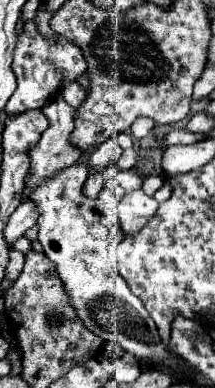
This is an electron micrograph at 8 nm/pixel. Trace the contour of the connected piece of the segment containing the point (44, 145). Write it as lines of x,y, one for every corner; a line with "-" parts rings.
60,91
54,93
48,103
42,107
42,113
46,113
46,119
48,119
48,129
42,133
40,141
34,145
34,149
30,151
30,171
28,171
28,177
26,177
26,183
24,183
24,191
22,191
22,199
28,199
32,195
32,191
42,185
44,181
48,179
54,179
62,169
74,165
78,159
80,159
80,151
74,149
70,145
70,133
72,133
72,125
74,125
74,107
70,107

